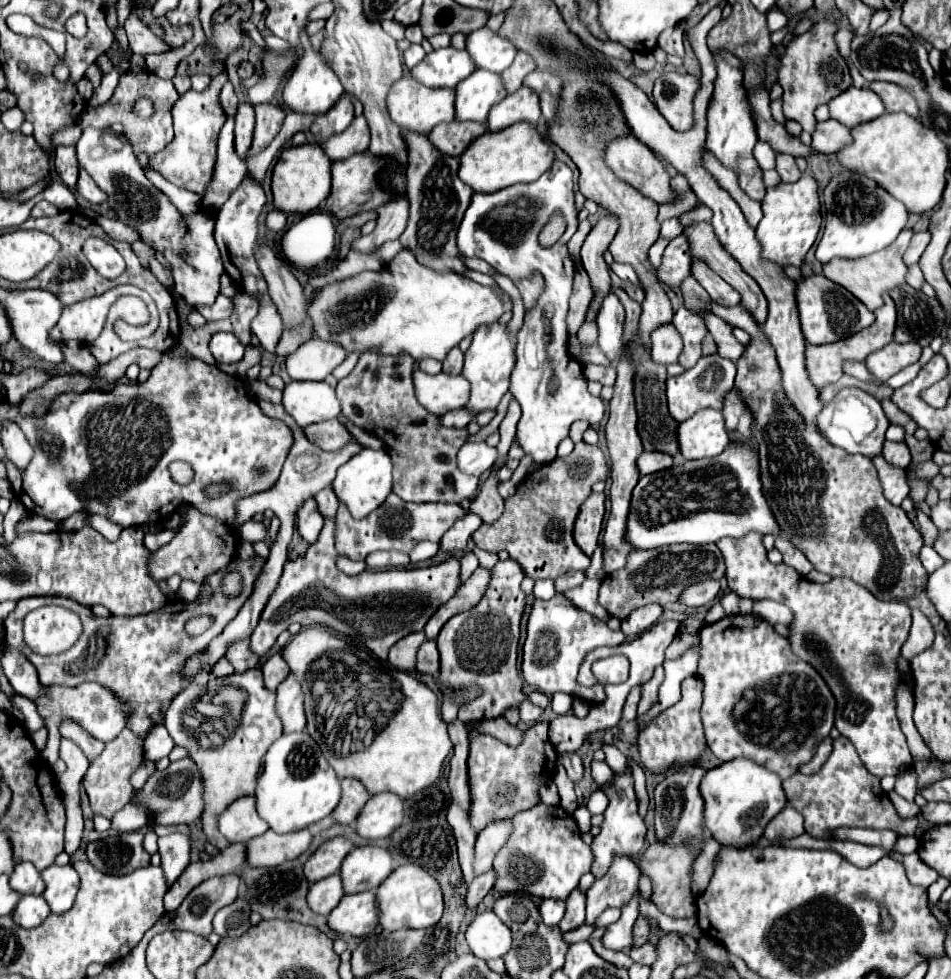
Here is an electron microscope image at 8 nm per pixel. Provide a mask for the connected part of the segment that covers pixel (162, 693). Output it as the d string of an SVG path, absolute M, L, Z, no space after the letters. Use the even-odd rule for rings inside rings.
M235 557L233 563L229 563L227 571L241 571L243 575L243 593L237 599L227 599L223 597L219 589L219 581L223 577L223 571L215 571L205 579L203 585L211 587L211 595L203 597L199 595L195 601L183 601L183 599L171 599L161 611L151 611L149 615L137 615L133 619L123 617L123 615L109 615L109 617L95 617L91 609L81 607L79 603L65 599L65 597L25 597L17 601L17 607L9 613L9 617L3 621L5 625L5 637L3 645L9 649L19 649L37 669L39 681L43 685L79 685L83 681L99 681L99 683L113 683L113 689L129 689L129 699L145 699L145 709L159 709L161 713L161 723L163 715L171 703L171 699L181 691L181 681L173 677L181 669L181 663L197 651L203 651L207 643L217 637L225 625L237 615L237 611L243 607L243 603L249 599L253 593L255 579L261 575L265 565L263 557L257 559L241 559ZM43 605L61 605L71 611L75 611L83 625L87 625L87 631L81 635L81 639L65 653L61 655L51 655L51 657L41 657L33 653L23 637L21 637L21 625L23 617ZM195 615L213 615L215 623L211 629L207 629L199 637L189 637L183 631L183 625L187 623L189 617ZM173 651L181 651L181 655L173 655Z

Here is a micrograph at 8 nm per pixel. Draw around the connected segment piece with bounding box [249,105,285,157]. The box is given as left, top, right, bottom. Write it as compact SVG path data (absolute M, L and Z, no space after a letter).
M257 105L255 113L257 113L257 127L253 133L253 147L249 149L249 157L257 155L273 141L273 137L279 133L285 119L281 107L275 105Z

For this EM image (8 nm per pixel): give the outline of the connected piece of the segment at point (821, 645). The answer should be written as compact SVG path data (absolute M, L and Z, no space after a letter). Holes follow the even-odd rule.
M749 533L749 535L745 535L745 537L741 537L741 539L719 539L719 541L717 541L717 547L721 549L721 555L723 555L723 559L725 559L725 565L727 565L727 581L729 581L729 589L731 589L733 593L737 593L739 597L755 599L755 601L757 601L757 599L773 599L773 601L779 601L779 603L783 603L783 605L787 605L787 607L793 609L795 621L793 621L791 627L789 627L789 629L791 629L791 637L789 637L791 649L793 649L793 653L795 653L799 659L803 659L803 661L807 661L809 665L813 665L813 667L821 673L821 677L827 681L827 685L829 685L829 689L833 691L835 701L837 701L835 727L841 731L843 737L847 737L847 739L855 745L855 749L857 749L857 753L859 753L863 765L865 765L873 775L877 775L877 777L899 775L901 771L909 769L909 767L911 767L911 753L909 753L905 735L901 733L901 727L899 727L899 721L897 721L897 713L895 713L895 691L897 691L897 687L899 687L899 683L901 683L901 673L899 673L899 669L897 669L897 659L899 659L899 655L901 655L901 645L903 645L903 643L907 641L907 637L909 637L909 629L911 629L911 609L909 609L905 603L901 603L901 601L881 601L881 599L873 597L865 587L861 587L861 585L857 585L857 583L853 583L851 579L845 579L845 577L835 577L835 579L831 579L829 583L823 583L823 585L821 585L821 583L813 583L813 581L805 579L803 575L799 575L793 567L789 567L789 565L785 565L785 563L773 565L773 563L767 559L767 549L763 547L763 535L757 535L757 533ZM871 655L879 657L881 663L879 663L879 665L871 665L871 663L867 661Z

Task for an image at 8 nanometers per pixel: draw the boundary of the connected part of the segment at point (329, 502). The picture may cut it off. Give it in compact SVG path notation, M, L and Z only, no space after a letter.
M331 487L319 491L319 493L315 495L315 501L317 501L317 505L319 505L319 513L321 513L323 517L329 517L329 519L335 517L337 507L339 507L339 501L337 501L337 497L335 497L335 493L333 493Z

